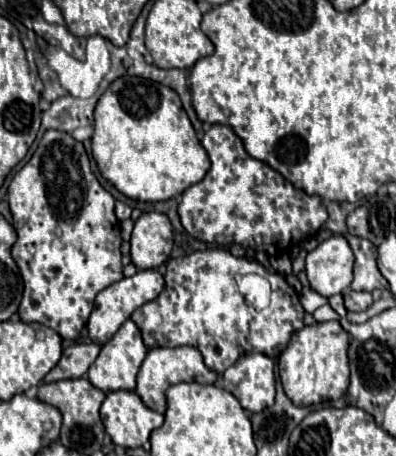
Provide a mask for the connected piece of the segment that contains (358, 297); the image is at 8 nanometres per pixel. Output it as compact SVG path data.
M347 290L343 292L343 298L345 298L345 308L347 310L367 310L371 304L373 304L373 298L371 298L371 292L355 292L355 290Z

